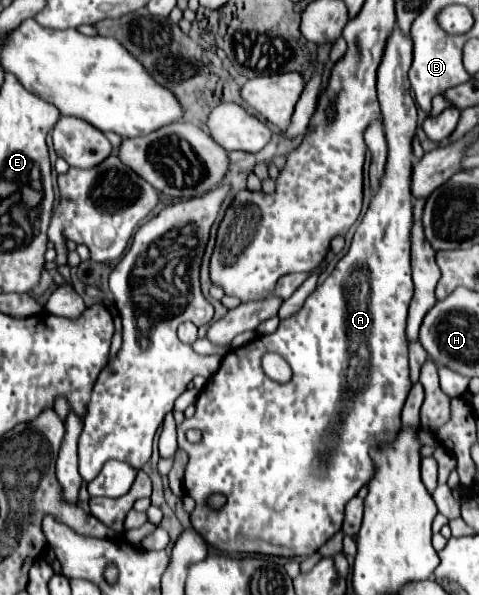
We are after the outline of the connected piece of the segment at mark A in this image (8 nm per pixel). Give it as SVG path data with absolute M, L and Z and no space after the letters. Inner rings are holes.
M395 29L387 41L385 53L383 53L383 61L377 69L377 99L381 105L381 115L383 115L383 127L385 127L385 137L387 137L387 163L385 163L385 173L379 179L379 189L375 191L371 205L361 221L361 225L357 227L353 241L347 249L347 253L341 257L341 261L335 265L333 273L321 283L317 285L317 289L307 297L305 305L301 307L301 311L285 321L279 323L277 331L271 335L259 335L255 337L249 345L241 347L241 349L231 349L223 361L219 371L207 381L207 385L201 389L199 397L197 397L197 411L191 419L185 419L181 425L177 425L177 443L181 449L185 449L189 453L189 463L185 469L185 493L191 495L195 499L195 509L191 513L191 525L203 535L203 539L215 547L217 551L225 551L225 553L261 553L261 555L277 555L277 557L309 557L311 553L315 553L325 541L329 541L343 523L343 509L347 505L349 499L353 499L357 495L357 491L369 483L371 475L373 475L373 461L369 457L369 449L377 447L385 441L391 441L399 427L401 427L401 409L403 403L409 395L411 389L411 377L409 377L409 363L407 363L407 309L409 309L409 301L413 297L413 281L411 281L411 267L409 267L409 249L411 249L411 241L409 241L409 233L411 233L411 169L413 169L413 137L415 137L415 127L417 127L417 105L411 97L409 91L409 79L407 79L407 71L411 67L411 57L413 57L413 41L411 37L405 37L399 29ZM265 353L279 353L293 369L293 377L289 383L277 383L273 379L269 379L263 369L261 369L261 357ZM353 357L357 357L357 365L353 367L351 361ZM189 429L199 429L201 431L201 441L199 443L189 443L185 433ZM211 495L223 495L227 501L223 507L213 509L207 505Z

